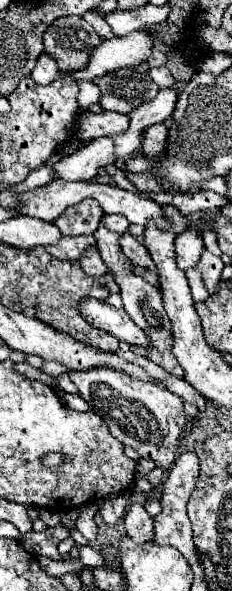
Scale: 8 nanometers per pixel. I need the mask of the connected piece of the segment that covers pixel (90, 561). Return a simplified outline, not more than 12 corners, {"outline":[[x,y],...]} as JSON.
{"outline":[[89,545],[77,557],[85,567],[100,567],[103,558]]}

